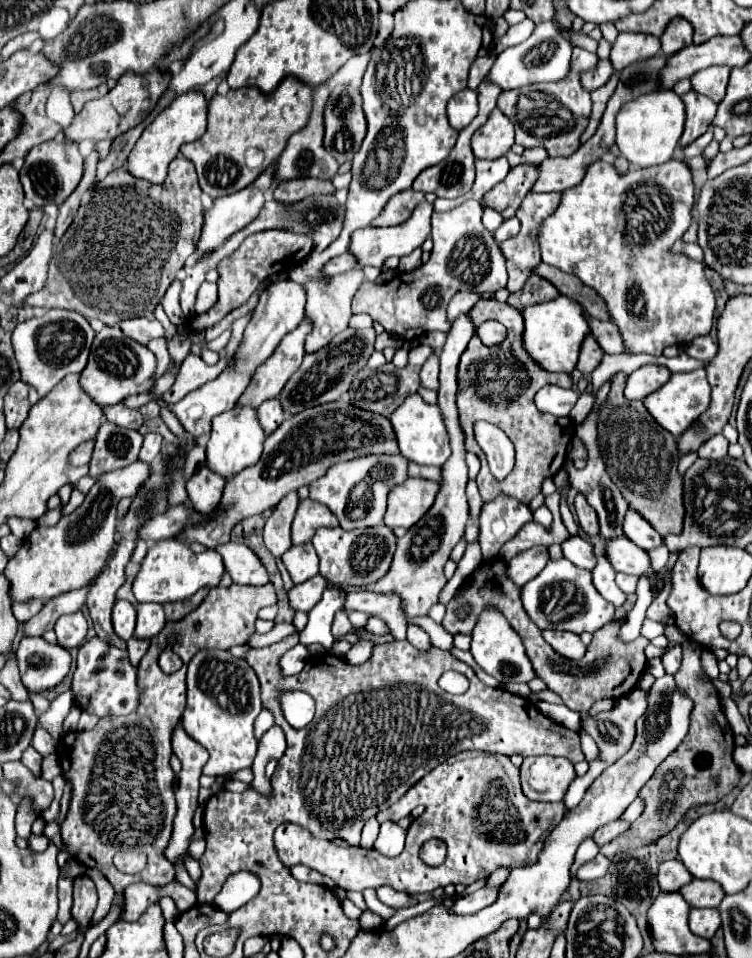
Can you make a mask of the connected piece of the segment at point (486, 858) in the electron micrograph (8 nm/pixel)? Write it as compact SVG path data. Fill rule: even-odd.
M459 752L447 758L427 776L423 776L415 786L411 786L411 790L393 806L379 812L377 820L401 820L409 816L417 804L425 804L427 814L413 818L407 830L405 850L397 858L382 858L373 848L341 848L329 840L311 836L309 830L297 824L287 822L275 830L275 848L285 866L303 864L313 868L333 878L339 888L363 892L365 888L379 888L387 884L397 892L413 896L433 892L435 888L443 888L447 884L469 886L475 880L489 876L499 866L517 868L533 864L539 850L543 848L543 840L551 832L551 822L561 820L565 814L563 802L549 804L529 800L521 792L519 768L515 768L507 756L487 752ZM431 814L445 820L445 824L437 824L437 834L431 830L435 822L427 818ZM431 838L439 838L447 846L445 862L439 866L427 866L419 856L421 846Z

